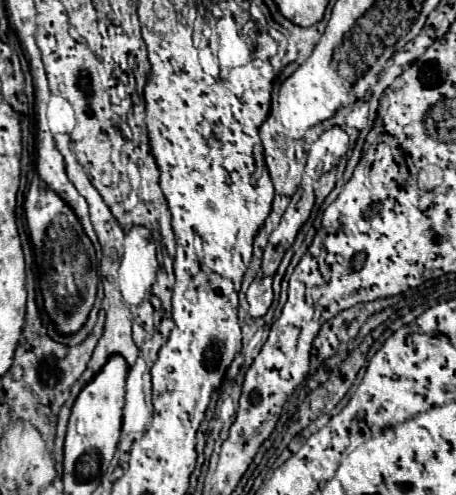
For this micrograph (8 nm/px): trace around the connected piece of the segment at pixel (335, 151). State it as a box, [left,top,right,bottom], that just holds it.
[305,126,349,178]

